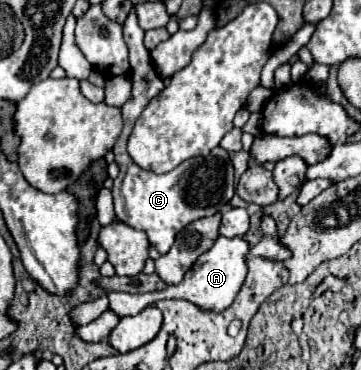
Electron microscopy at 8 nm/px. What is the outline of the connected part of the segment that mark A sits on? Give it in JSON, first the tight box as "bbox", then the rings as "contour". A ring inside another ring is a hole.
{"bbox":[163,236,249,312],"contour":[[[219,236],[217,242],[213,244],[213,248],[195,262],[195,266],[185,274],[185,278],[179,284],[167,286],[167,290],[163,290],[165,298],[185,298],[203,310],[223,312],[225,308],[229,308],[233,304],[235,296],[239,294],[239,290],[245,282],[247,252],[249,252],[249,242],[245,238]]]}

